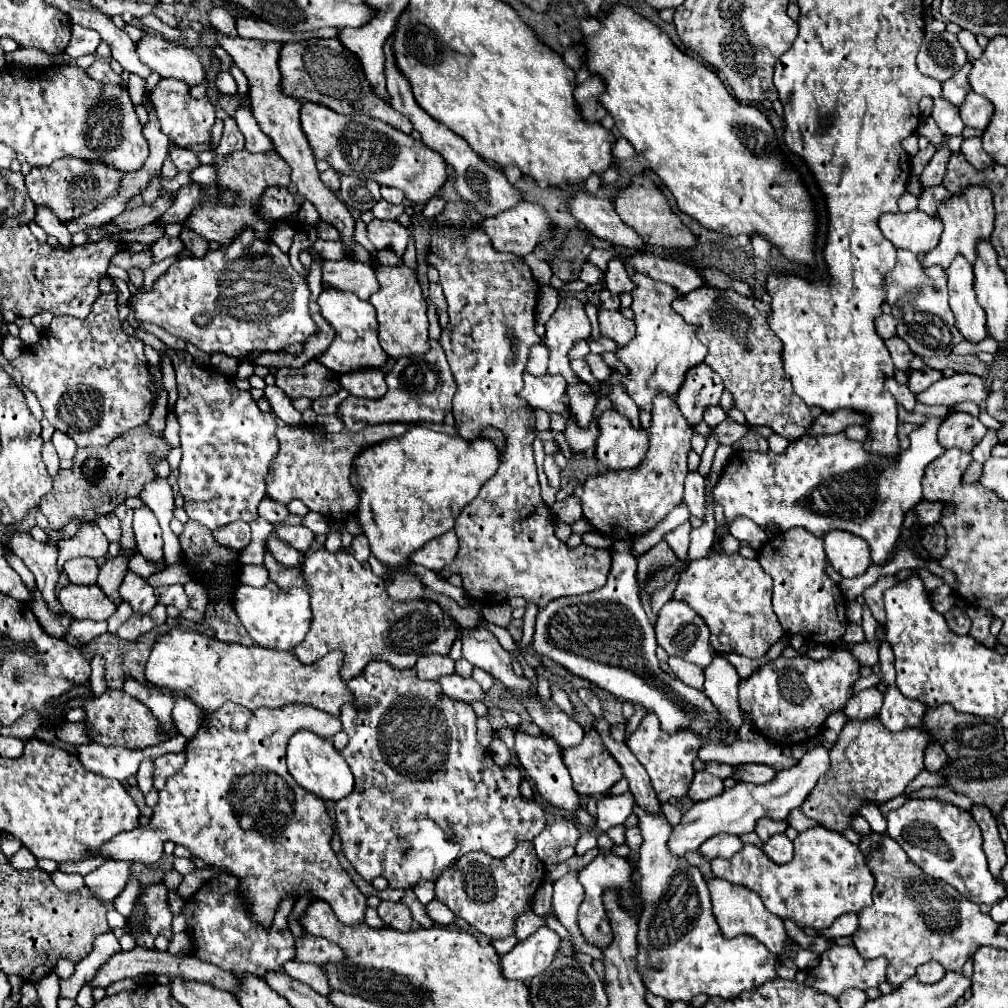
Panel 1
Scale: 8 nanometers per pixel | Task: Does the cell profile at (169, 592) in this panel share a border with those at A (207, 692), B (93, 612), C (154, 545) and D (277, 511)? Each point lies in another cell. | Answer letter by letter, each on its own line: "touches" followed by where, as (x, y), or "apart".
A: apart
B: apart
C: apart
D: apart

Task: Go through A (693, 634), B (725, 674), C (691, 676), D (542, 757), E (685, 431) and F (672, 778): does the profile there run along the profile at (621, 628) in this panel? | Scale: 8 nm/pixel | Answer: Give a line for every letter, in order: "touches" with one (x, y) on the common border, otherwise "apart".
A: touches (655, 636)
B: touches (720, 713)
C: touches (686, 682)
D: apart
E: touches (622, 539)
F: touches (678, 731)

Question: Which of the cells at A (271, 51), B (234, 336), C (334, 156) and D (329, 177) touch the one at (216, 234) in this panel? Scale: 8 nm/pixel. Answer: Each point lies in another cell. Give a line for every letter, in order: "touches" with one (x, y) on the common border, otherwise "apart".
A: touches (287, 165)
B: touches (241, 230)
C: apart
D: apart

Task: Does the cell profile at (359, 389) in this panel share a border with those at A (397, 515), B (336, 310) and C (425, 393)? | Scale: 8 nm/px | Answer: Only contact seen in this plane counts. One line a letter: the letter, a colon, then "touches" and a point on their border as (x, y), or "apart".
A: apart
B: touches (360, 368)
C: touches (370, 397)

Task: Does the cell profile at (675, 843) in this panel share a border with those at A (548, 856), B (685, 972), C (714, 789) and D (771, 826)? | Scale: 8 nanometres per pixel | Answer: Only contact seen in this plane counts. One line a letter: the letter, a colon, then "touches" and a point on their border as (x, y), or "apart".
A: apart
B: touches (668, 847)
C: touches (710, 797)
D: touches (767, 817)

